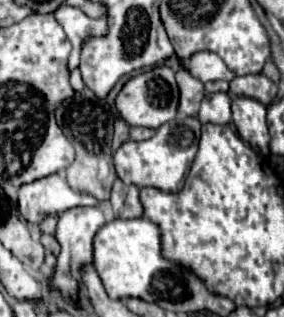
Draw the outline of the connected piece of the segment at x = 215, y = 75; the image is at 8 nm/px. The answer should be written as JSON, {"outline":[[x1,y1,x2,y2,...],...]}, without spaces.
{"outline":[[215,52,193,54,193,66,187,66,187,70,201,82,233,78,233,72,229,72,229,68,225,68,225,62]]}

